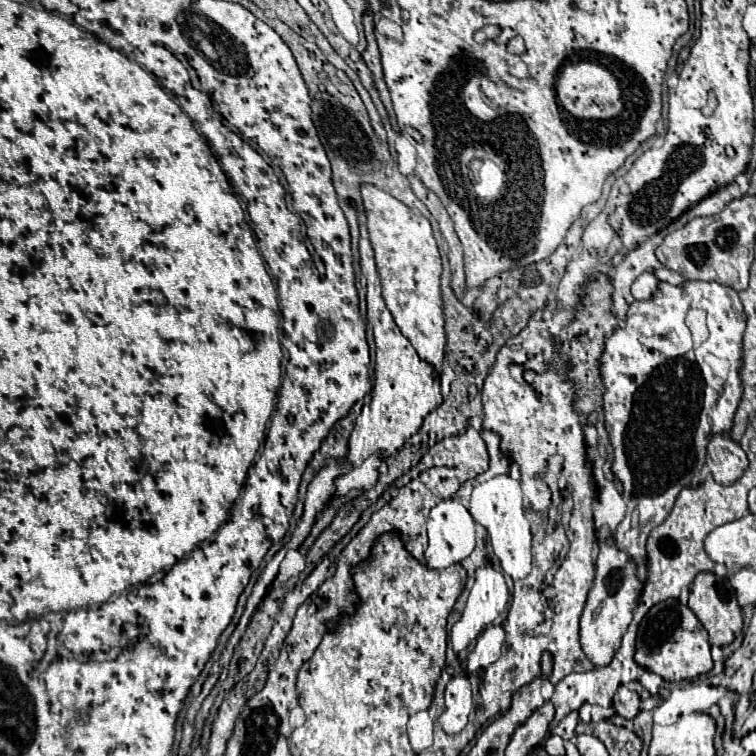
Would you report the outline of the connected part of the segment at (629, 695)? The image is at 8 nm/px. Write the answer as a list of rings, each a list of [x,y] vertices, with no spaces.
[[[626,686],[618,688],[612,704],[614,704],[614,710],[626,720],[632,720],[640,712],[640,696],[634,690],[628,690]]]

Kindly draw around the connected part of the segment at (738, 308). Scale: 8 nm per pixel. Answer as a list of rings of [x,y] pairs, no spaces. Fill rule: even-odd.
[[[686,280],[682,286],[672,286],[668,282],[658,282],[658,288],[656,292],[648,298],[648,300],[634,300],[628,308],[628,314],[626,314],[626,320],[612,330],[610,336],[604,338],[604,350],[602,350],[602,356],[598,360],[600,364],[600,376],[602,376],[602,382],[606,386],[606,392],[604,392],[604,426],[606,426],[606,432],[608,432],[608,438],[610,438],[610,444],[614,448],[614,462],[612,462],[612,472],[616,476],[616,480],[622,482],[622,498],[626,502],[626,516],[624,520],[618,524],[616,528],[616,544],[618,548],[626,550],[630,554],[630,558],[640,564],[644,558],[646,558],[646,540],[652,532],[652,528],[660,526],[672,506],[674,506],[674,500],[676,496],[680,494],[682,488],[688,488],[692,484],[692,478],[702,470],[704,466],[704,458],[706,458],[706,446],[710,442],[710,436],[712,434],[730,434],[732,426],[734,426],[734,414],[738,410],[738,404],[742,400],[742,380],[740,380],[740,370],[742,370],[742,336],[744,336],[744,330],[746,330],[746,314],[744,314],[744,308],[742,308],[742,302],[738,298],[738,292],[728,288],[728,286],[722,286],[718,282],[702,282],[702,280]],[[690,308],[702,308],[708,312],[708,330],[710,330],[710,336],[708,340],[704,340],[698,348],[694,348],[692,344],[692,334],[684,322],[684,316]]]

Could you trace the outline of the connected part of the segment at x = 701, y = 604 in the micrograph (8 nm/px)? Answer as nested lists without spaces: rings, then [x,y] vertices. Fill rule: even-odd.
[[[700,572],[694,578],[692,588],[690,588],[688,608],[696,614],[696,618],[708,630],[712,646],[728,646],[742,632],[742,612],[740,612],[740,606],[736,602],[736,594],[734,594],[732,586],[712,572]]]

